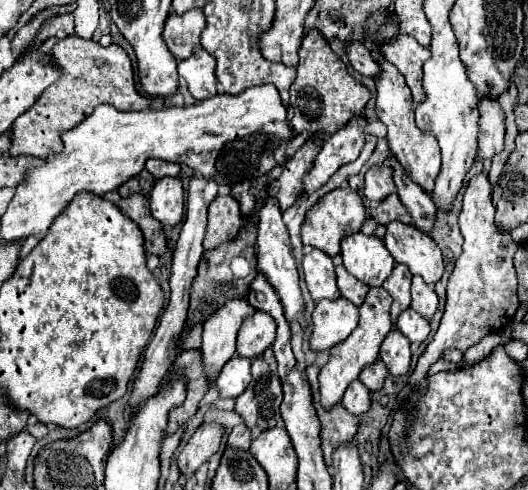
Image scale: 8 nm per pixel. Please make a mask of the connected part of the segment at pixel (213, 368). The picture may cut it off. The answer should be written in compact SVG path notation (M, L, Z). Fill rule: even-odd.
M245 298L243 300L229 300L203 326L201 356L203 356L203 370L209 380L209 386L215 384L219 370L235 354L237 332L239 332L243 320L247 316L251 316L253 312L255 312L253 306Z

